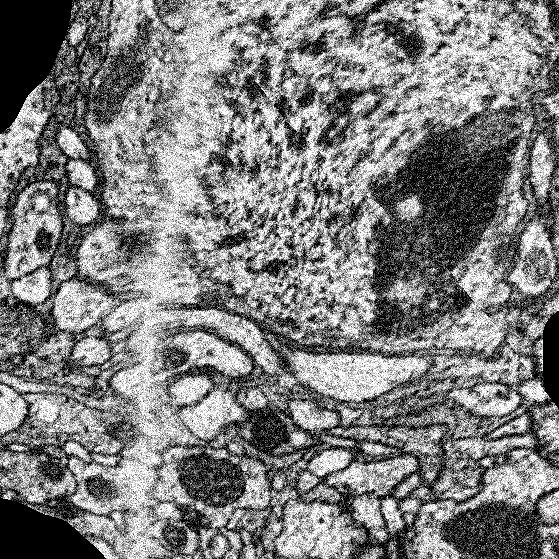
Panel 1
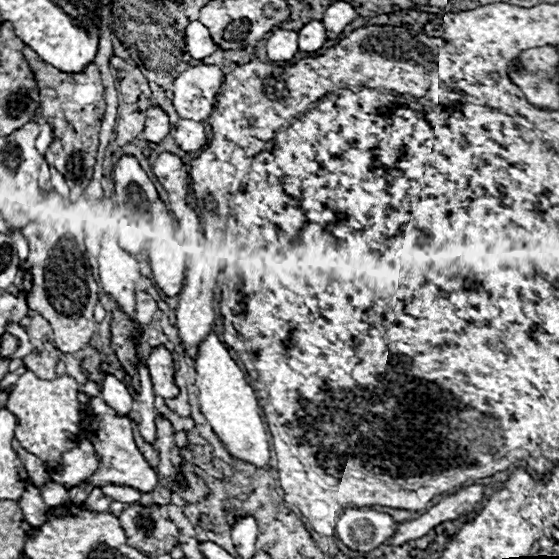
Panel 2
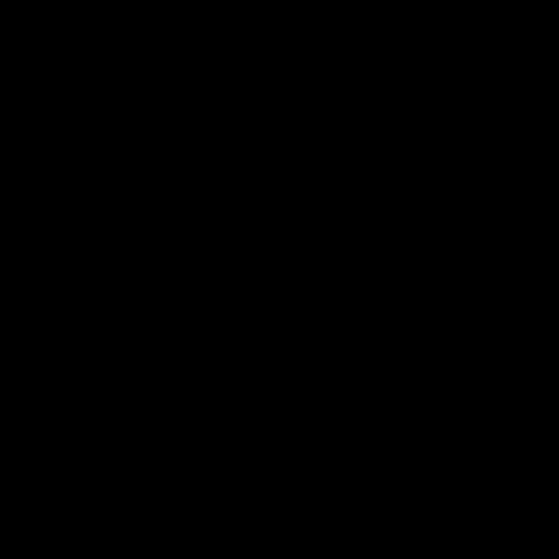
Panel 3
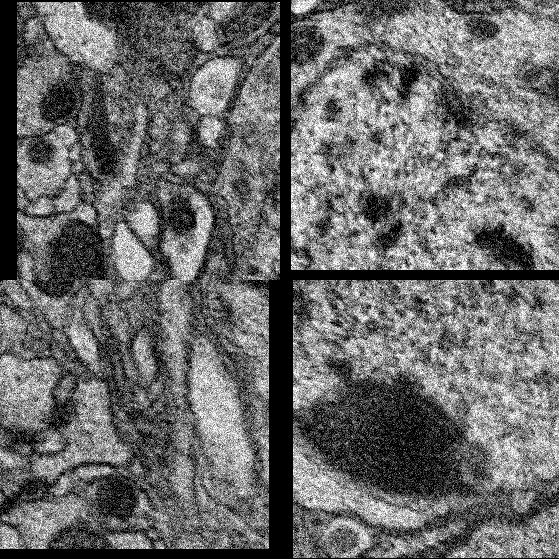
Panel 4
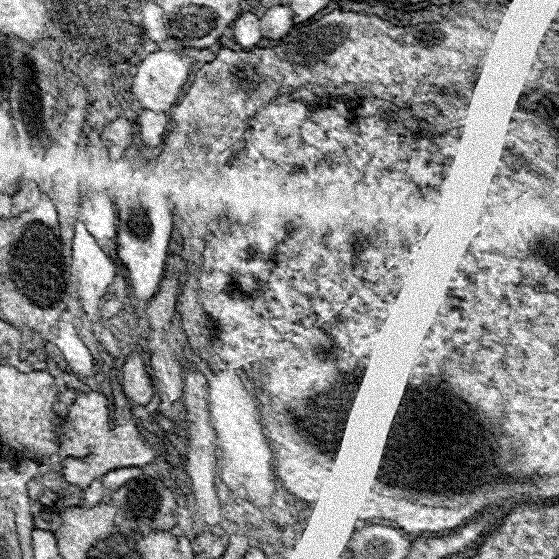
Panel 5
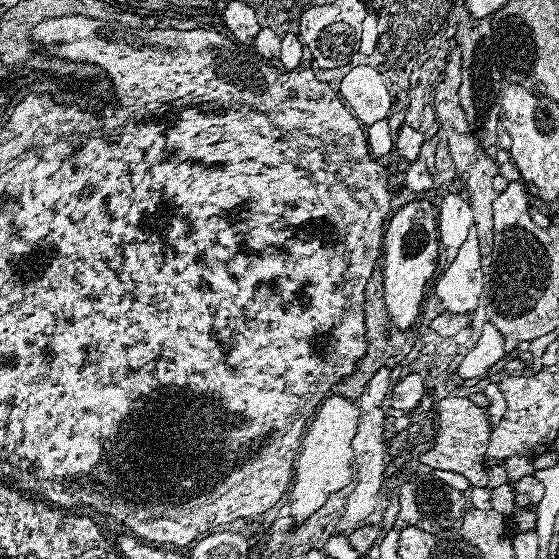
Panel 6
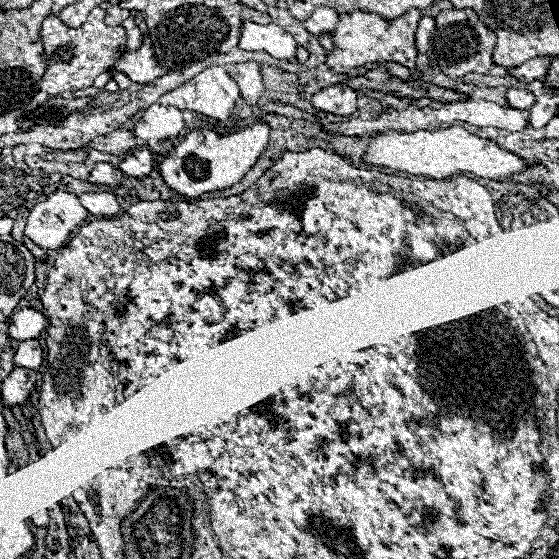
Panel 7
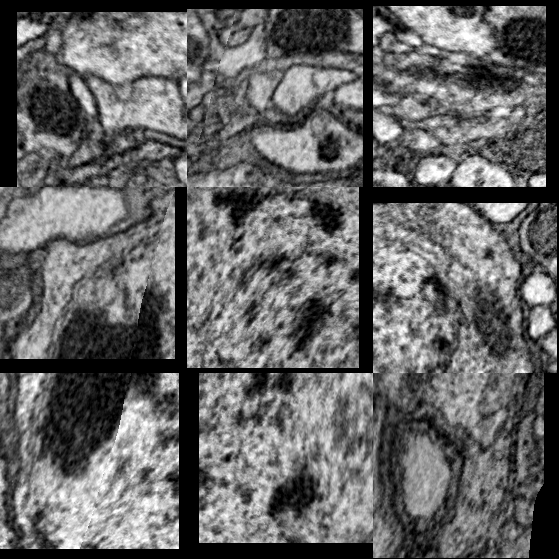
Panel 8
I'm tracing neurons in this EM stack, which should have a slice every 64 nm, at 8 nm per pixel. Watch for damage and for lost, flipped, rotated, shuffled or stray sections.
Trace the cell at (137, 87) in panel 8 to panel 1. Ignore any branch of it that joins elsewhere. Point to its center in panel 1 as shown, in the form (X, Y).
(379, 477)

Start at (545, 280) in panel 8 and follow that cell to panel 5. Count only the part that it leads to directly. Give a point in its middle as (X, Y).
(248, 30)

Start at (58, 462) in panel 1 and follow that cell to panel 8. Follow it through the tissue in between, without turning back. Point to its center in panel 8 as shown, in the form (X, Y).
(538, 23)

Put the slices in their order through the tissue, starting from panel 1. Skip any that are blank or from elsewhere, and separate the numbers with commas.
1, 2, 4, 5, 6, 7, 8

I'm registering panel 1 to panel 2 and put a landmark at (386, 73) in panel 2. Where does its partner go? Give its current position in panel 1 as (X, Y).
(132, 126)

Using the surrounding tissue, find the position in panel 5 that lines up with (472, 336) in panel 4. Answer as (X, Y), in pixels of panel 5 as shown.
(518, 335)

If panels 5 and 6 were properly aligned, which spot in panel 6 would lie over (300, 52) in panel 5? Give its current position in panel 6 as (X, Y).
(242, 70)

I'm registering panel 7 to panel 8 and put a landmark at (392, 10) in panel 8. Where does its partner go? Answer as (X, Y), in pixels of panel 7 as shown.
(114, 50)

